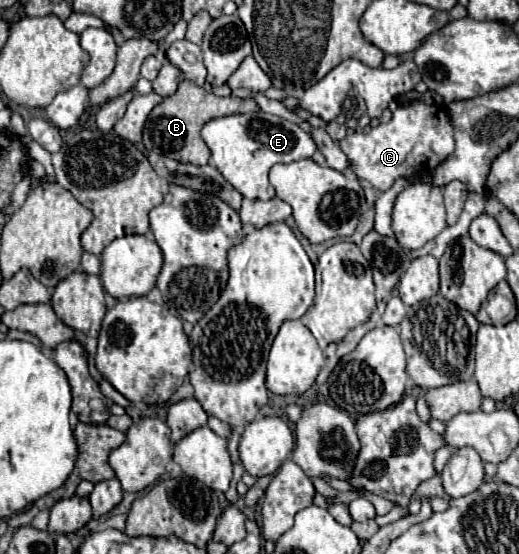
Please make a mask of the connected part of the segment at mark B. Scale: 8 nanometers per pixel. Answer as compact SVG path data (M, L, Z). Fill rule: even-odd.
M181 81L179 89L163 99L147 117L145 129L143 129L143 145L147 151L167 155L169 159L181 161L181 163L195 163L195 165L207 165L209 161L209 147L201 141L201 127L215 119L215 117L225 117L225 115L235 115L235 113L251 113L257 111L259 107L255 105L253 99L241 99L239 97L217 97L203 87L191 83L191 81Z

